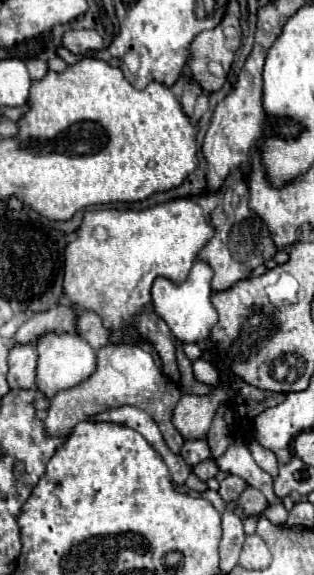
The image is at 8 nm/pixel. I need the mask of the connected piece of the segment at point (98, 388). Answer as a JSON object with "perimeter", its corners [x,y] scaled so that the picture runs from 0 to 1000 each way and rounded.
{"perimeter":[[[328,602],[309,609],[309,643],[258,668],[194,678],[175,685],[156,706],[156,723],[143,730],[150,751],[162,758],[201,758],[213,755],[239,737],[271,730],[277,723],[296,723],[322,713],[360,710],[360,706],[430,706],[462,713],[506,741],[532,776],[545,786],[570,786],[583,772],[583,758],[551,741],[551,713],[576,692],[576,678],[557,668],[538,668],[532,654],[513,650],[500,640],[487,619],[462,612],[449,602]]]}

